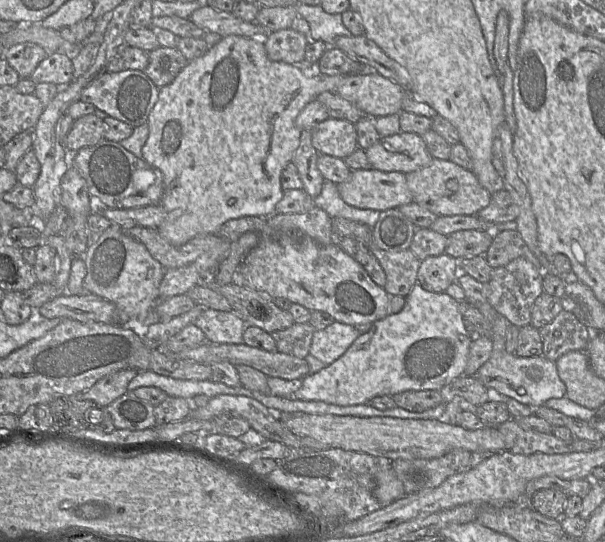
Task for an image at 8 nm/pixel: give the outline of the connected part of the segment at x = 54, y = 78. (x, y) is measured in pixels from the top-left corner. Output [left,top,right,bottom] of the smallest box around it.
[29,53,73,87]

